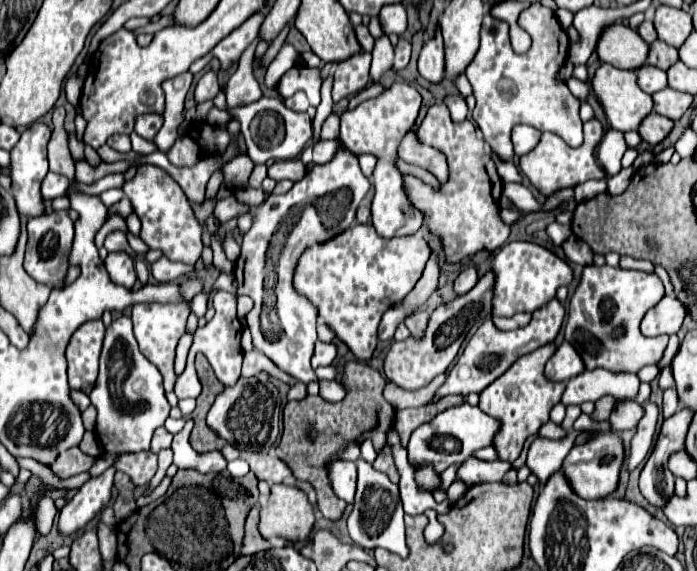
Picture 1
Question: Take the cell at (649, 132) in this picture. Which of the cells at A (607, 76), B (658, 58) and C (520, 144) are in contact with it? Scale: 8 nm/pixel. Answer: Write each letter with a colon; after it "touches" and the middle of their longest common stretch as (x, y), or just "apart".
A: touches (643, 119)
B: apart
C: apart

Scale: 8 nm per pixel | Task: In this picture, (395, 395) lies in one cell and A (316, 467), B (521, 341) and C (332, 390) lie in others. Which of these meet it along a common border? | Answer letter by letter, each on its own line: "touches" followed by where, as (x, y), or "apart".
A: touches (401, 409)
B: touches (441, 385)
C: apart

